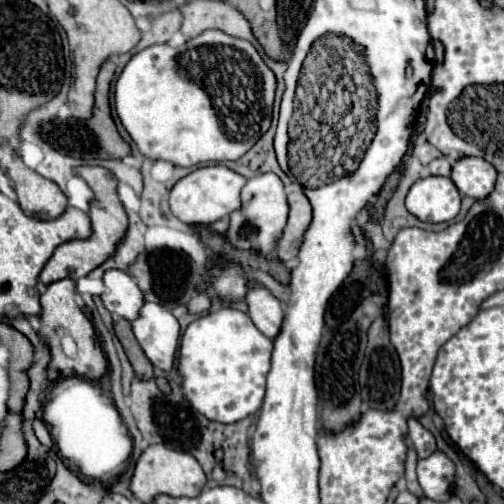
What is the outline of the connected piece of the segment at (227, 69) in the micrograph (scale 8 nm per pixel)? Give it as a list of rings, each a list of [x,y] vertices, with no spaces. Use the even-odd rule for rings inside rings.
[[[205,30],[203,34],[187,40],[185,44],[173,48],[167,44],[155,44],[149,46],[141,52],[137,52],[135,56],[131,56],[131,60],[127,62],[127,66],[123,68],[123,72],[117,78],[115,84],[115,112],[123,124],[123,128],[127,130],[127,134],[133,138],[133,142],[137,144],[139,152],[149,158],[149,160],[165,160],[171,162],[175,166],[197,166],[201,162],[225,162],[225,160],[237,160],[241,158],[269,128],[271,124],[271,110],[273,110],[273,96],[275,96],[275,76],[273,72],[265,66],[265,62],[261,60],[259,52],[249,44],[243,42],[241,38],[231,38],[229,34],[223,34],[221,30]]]

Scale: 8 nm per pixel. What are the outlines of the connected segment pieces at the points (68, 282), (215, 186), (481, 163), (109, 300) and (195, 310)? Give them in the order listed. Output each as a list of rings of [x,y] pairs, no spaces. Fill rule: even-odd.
[[[63,278],[63,280],[47,284],[43,294],[41,294],[41,314],[39,314],[41,328],[37,330],[37,334],[45,338],[49,352],[51,352],[51,362],[47,366],[47,378],[51,382],[55,382],[55,378],[59,378],[59,376],[69,376],[69,374],[79,374],[79,376],[97,380],[107,370],[107,360],[103,356],[101,342],[93,330],[93,324],[87,320],[87,316],[77,306],[75,296],[77,296],[77,290],[75,290],[75,282],[71,278]],[[55,326],[65,326],[73,334],[73,340],[77,344],[77,354],[73,358],[63,354],[59,338],[55,336]]]
[[[205,166],[197,168],[191,174],[183,176],[175,182],[169,192],[169,206],[171,212],[185,224],[211,224],[231,214],[231,210],[239,208],[239,194],[243,184],[247,182],[245,176],[237,174],[227,166]]]
[[[461,158],[453,164],[451,180],[465,196],[475,200],[487,198],[495,188],[497,170],[483,158]]]
[[[115,268],[105,270],[103,284],[107,292],[101,294],[101,300],[109,312],[127,320],[139,314],[139,306],[143,306],[143,294],[127,272]]]
[[[205,292],[197,294],[197,296],[187,304],[189,314],[203,314],[203,312],[207,312],[209,308],[211,308],[211,298],[209,298]]]

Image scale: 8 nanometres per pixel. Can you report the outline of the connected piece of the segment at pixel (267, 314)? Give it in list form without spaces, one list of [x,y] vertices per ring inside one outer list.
[[[251,284],[247,292],[247,306],[249,306],[249,318],[253,324],[267,336],[275,338],[283,324],[283,308],[279,300],[265,288]]]

